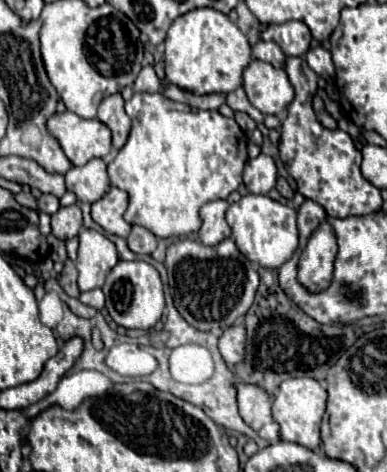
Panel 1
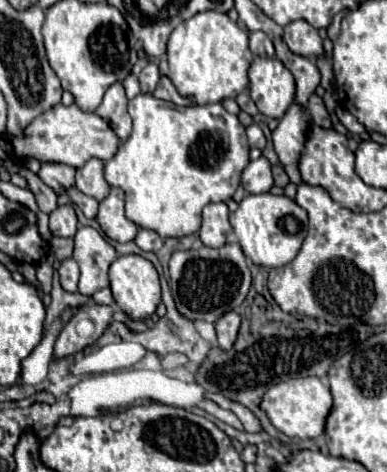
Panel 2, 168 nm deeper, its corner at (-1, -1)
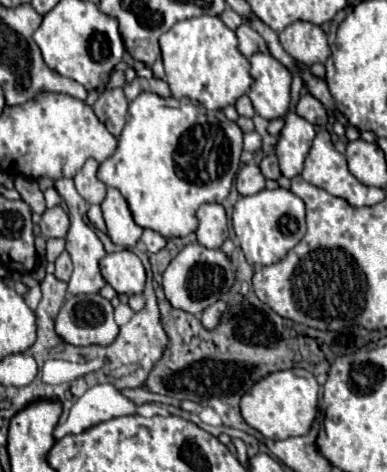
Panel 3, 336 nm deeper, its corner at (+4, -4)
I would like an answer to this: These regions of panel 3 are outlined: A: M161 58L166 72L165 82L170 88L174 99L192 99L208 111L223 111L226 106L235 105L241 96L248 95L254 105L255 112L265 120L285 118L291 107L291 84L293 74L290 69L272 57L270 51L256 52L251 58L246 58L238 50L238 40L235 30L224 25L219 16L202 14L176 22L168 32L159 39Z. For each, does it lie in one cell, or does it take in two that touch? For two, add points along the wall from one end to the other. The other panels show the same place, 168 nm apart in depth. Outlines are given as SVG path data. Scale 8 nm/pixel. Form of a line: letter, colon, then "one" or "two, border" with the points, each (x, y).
A: two, border (249, 58), (249, 73), (252, 76), (252, 83), (246, 92), (247, 94)

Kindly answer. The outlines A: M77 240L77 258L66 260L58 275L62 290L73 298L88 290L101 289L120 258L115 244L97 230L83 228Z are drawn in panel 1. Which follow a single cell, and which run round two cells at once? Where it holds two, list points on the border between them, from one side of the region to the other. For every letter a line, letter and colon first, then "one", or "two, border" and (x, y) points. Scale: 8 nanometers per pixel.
A: two, border (75, 261), (74, 265), (78, 272), (76, 285), (81, 292)

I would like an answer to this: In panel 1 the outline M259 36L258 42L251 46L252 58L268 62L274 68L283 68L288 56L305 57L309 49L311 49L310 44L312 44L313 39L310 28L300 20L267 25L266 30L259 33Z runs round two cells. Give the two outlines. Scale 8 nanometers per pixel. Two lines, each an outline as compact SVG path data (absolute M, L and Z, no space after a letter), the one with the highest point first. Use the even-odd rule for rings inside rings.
M300 20L267 25L259 36L261 40L276 42L286 57L305 57L313 39L310 28Z
M258 39L258 42L251 46L253 59L262 60L272 64L274 68L283 68L286 56L276 42Z

